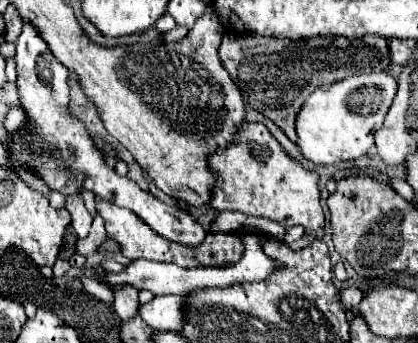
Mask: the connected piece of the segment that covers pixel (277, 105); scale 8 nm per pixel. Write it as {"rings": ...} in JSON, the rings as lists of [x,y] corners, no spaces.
{"rings":[[[227,32],[219,48],[219,58],[223,68],[239,86],[241,94],[247,96],[249,106],[267,116],[273,124],[277,124],[293,142],[297,140],[297,112],[315,88],[339,82],[353,74],[383,72],[391,64],[389,40],[381,36],[365,36],[361,40],[349,40],[341,36],[319,36],[295,42],[279,38],[261,38],[255,34]]]}

